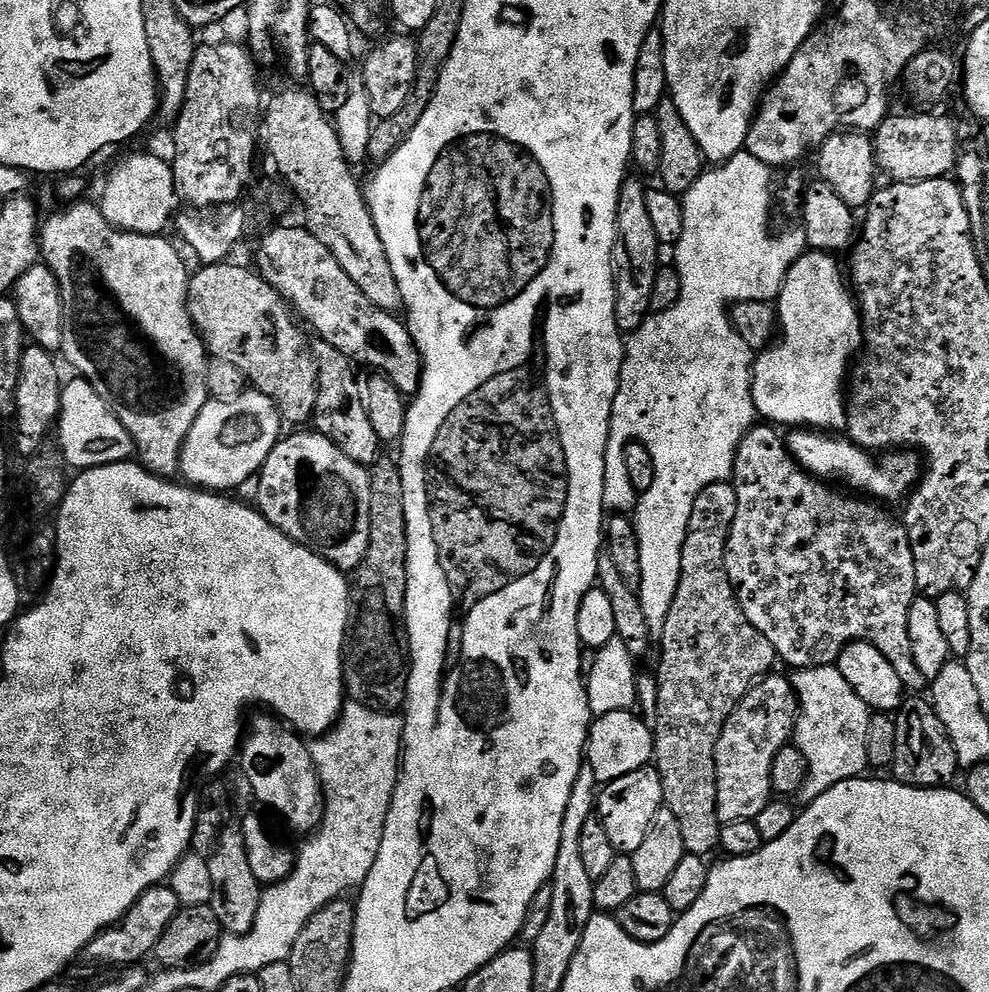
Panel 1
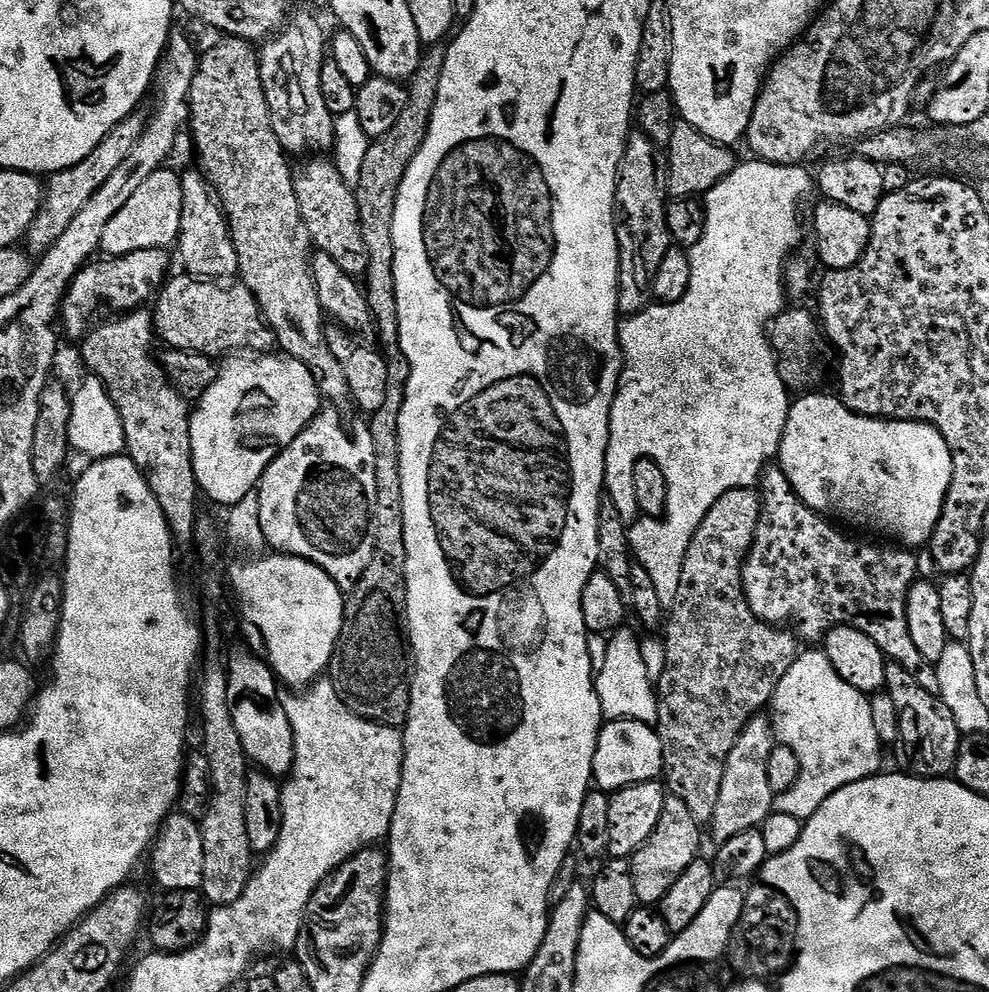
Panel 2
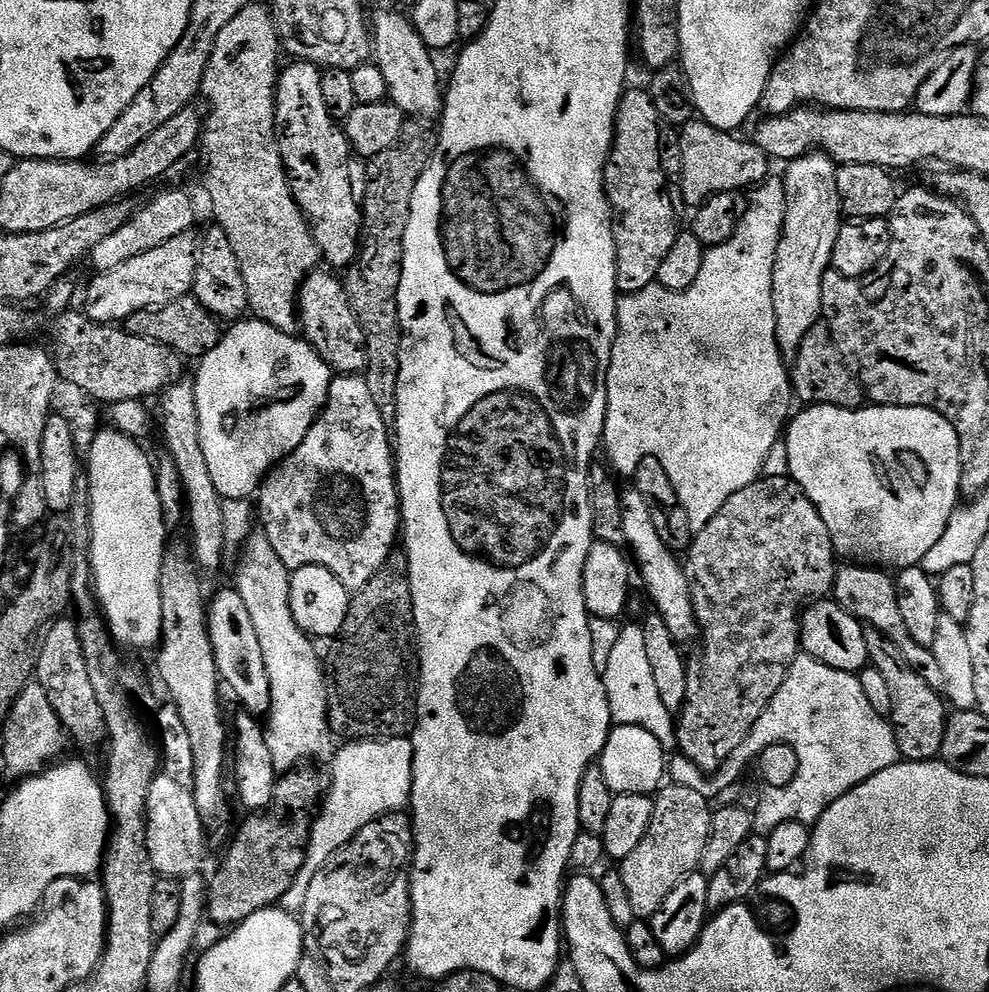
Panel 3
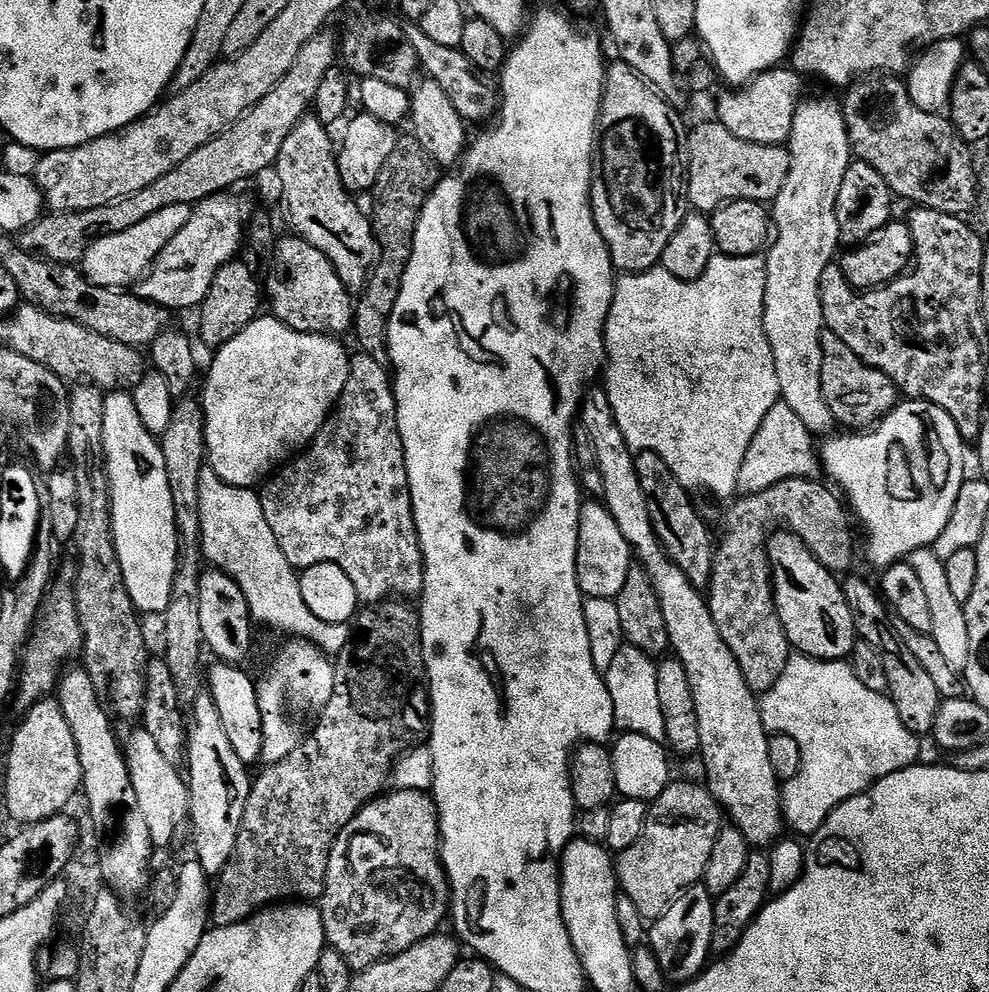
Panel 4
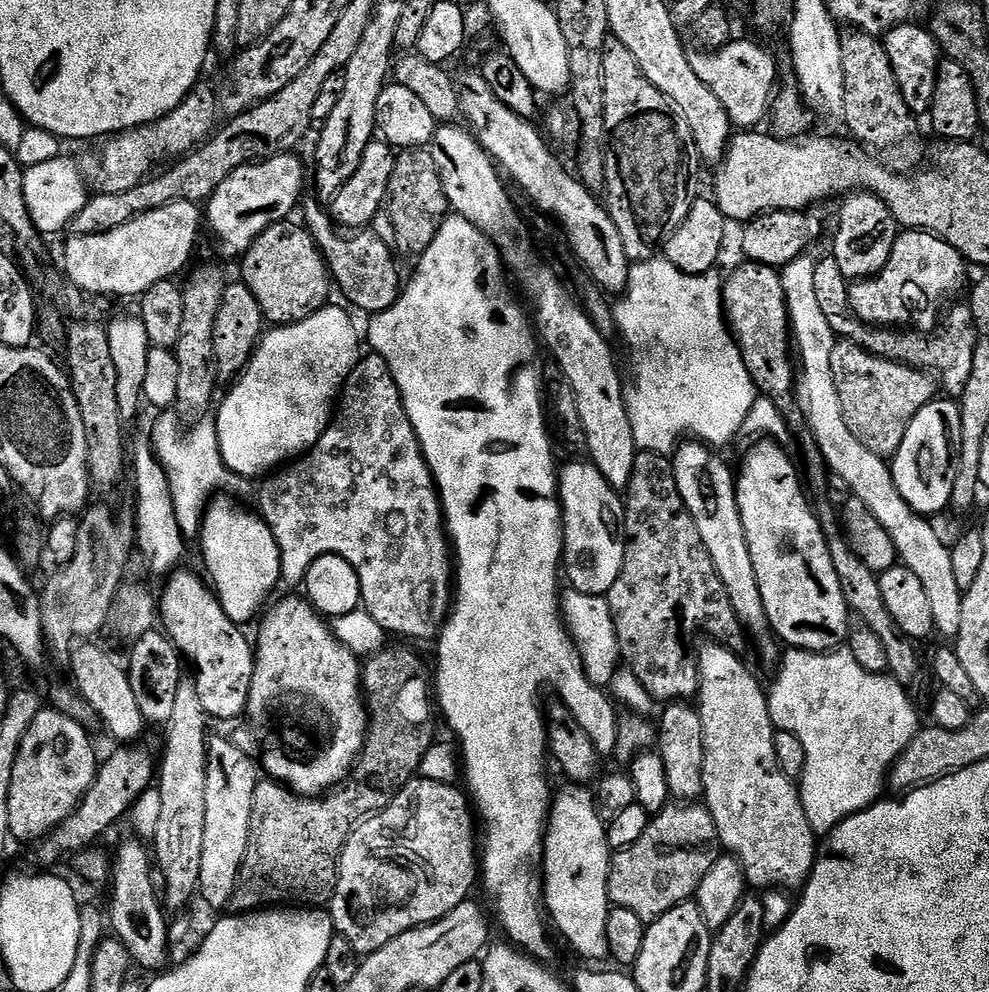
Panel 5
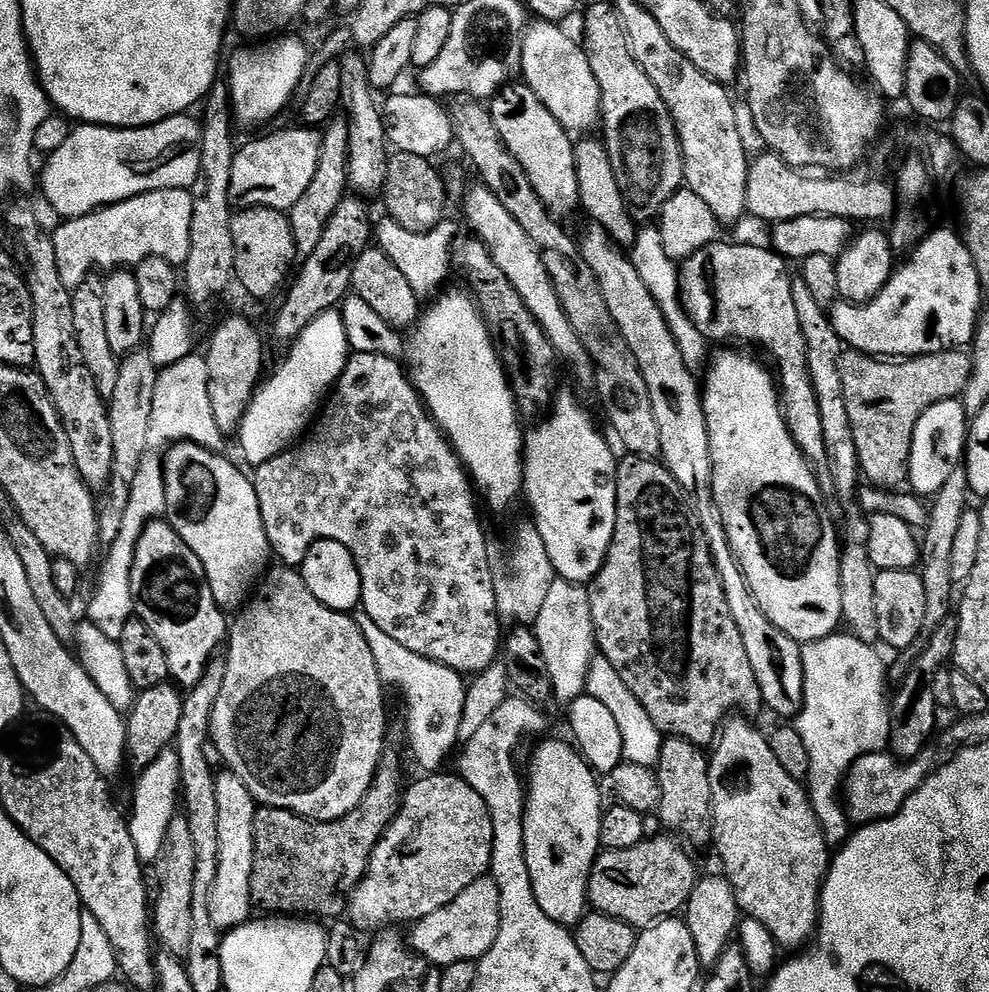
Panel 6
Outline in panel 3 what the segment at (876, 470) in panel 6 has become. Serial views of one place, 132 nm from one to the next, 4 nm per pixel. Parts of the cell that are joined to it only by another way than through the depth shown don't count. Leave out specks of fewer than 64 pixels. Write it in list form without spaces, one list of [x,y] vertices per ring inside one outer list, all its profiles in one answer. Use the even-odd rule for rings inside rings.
[[[817,322],[802,338],[800,349],[790,364],[792,391],[801,405],[829,404],[839,408],[858,408],[865,403],[864,390],[859,380],[844,364],[842,354],[838,354],[838,346],[832,340],[827,324]]]

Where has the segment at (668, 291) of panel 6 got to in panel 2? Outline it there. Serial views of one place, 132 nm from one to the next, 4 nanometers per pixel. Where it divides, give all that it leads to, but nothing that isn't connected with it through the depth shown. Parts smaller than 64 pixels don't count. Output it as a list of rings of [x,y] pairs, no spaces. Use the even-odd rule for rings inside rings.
[[[748,158],[748,161],[737,163],[736,168],[718,186],[711,188],[703,197],[704,233],[702,238],[687,253],[690,262],[689,289],[680,301],[673,304],[653,302],[638,314],[621,319],[618,324],[620,349],[624,355],[624,369],[620,372],[620,388],[610,410],[610,434],[608,449],[604,463],[604,492],[606,499],[614,502],[621,514],[637,511],[634,498],[634,466],[639,460],[653,460],[662,466],[662,474],[666,474],[668,487],[668,510],[662,522],[656,522],[652,532],[635,533],[630,547],[634,553],[635,563],[640,564],[650,574],[654,587],[658,589],[658,602],[671,606],[674,598],[678,598],[678,582],[682,582],[682,562],[686,558],[686,550],[698,530],[702,526],[702,518],[710,514],[710,506],[722,498],[730,490],[751,488],[759,481],[765,468],[769,467],[779,457],[780,439],[784,437],[788,409],[790,407],[790,389],[784,385],[776,369],[776,356],[768,341],[768,324],[786,307],[786,285],[784,274],[790,257],[797,251],[800,244],[800,196],[813,191],[814,176],[807,172],[807,167],[798,164],[771,164],[765,160]]]

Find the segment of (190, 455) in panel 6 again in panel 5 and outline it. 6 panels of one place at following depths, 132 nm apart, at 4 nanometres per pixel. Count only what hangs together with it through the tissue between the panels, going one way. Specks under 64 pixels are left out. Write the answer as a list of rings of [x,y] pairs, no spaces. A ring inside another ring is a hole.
[[[220,494],[205,507],[204,523],[200,525],[198,543],[204,551],[204,564],[208,567],[207,579],[220,600],[222,610],[226,610],[226,618],[230,618],[230,622],[235,624],[247,626],[252,619],[253,621],[257,619],[258,613],[265,607],[264,599],[275,590],[276,583],[278,585],[281,583],[280,551],[278,542],[274,542],[274,534],[266,521],[255,511],[252,513],[239,508],[232,499],[231,495]]]

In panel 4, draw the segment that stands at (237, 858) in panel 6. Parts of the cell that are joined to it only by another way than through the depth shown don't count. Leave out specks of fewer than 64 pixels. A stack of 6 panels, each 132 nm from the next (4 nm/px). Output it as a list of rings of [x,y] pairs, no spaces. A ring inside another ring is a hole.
[[[204,690],[204,693],[197,698],[192,704],[192,718],[190,714],[190,720],[196,725],[187,729],[187,743],[186,743],[186,783],[189,792],[189,817],[192,828],[192,836],[196,839],[196,852],[194,852],[194,859],[197,860],[202,866],[202,870],[205,871],[209,878],[219,877],[220,871],[226,866],[226,862],[230,862],[230,858],[234,854],[236,849],[236,843],[238,842],[238,834],[240,833],[240,827],[242,826],[242,818],[244,817],[244,811],[246,810],[246,798],[250,798],[250,790],[252,789],[253,777],[248,776],[250,772],[249,767],[241,762],[238,758],[238,754],[234,754],[234,746],[230,746],[230,738],[226,738],[226,730],[222,730],[222,718],[218,718],[218,706],[214,706],[214,698],[212,697],[211,691]]]

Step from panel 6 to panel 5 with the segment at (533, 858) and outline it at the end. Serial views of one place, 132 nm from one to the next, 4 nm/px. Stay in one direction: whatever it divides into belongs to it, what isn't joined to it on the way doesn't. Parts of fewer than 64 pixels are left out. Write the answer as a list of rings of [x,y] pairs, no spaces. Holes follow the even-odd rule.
[[[584,786],[567,787],[557,796],[555,793],[548,813],[544,833],[542,904],[554,928],[556,923],[565,942],[582,959],[607,961],[608,875],[614,853],[608,846],[606,821],[596,813],[593,793]]]

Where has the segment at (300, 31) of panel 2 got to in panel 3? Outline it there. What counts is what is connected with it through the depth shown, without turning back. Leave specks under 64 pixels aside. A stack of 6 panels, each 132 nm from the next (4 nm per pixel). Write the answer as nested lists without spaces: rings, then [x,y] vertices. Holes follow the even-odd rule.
[[[296,60],[286,68],[276,81],[276,122],[282,126],[278,132],[280,157],[284,159],[294,198],[320,247],[323,263],[333,264],[328,265],[333,269],[347,270],[355,265],[360,254],[362,227],[362,204],[354,198],[350,186],[354,153],[343,127],[332,117],[330,110],[326,110],[321,69],[304,60]]]

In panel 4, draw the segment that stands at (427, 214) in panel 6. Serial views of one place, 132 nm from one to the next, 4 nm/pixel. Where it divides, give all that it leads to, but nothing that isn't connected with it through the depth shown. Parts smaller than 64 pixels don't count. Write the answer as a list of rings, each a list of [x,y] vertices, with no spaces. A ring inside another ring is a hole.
[[[404,134],[401,135],[398,146],[394,146],[394,154],[390,154],[386,166],[382,166],[382,174],[378,174],[378,182],[371,190],[374,198],[374,216],[371,221],[376,241],[380,244],[380,263],[372,269],[368,284],[355,301],[354,333],[356,332],[356,340],[360,343],[359,351],[365,352],[382,365],[389,363],[388,323],[394,302],[398,302],[402,278],[412,257],[416,223],[430,194],[436,189],[437,179],[436,161],[430,154],[426,154],[426,150],[422,150],[422,142],[418,142],[415,136]]]

